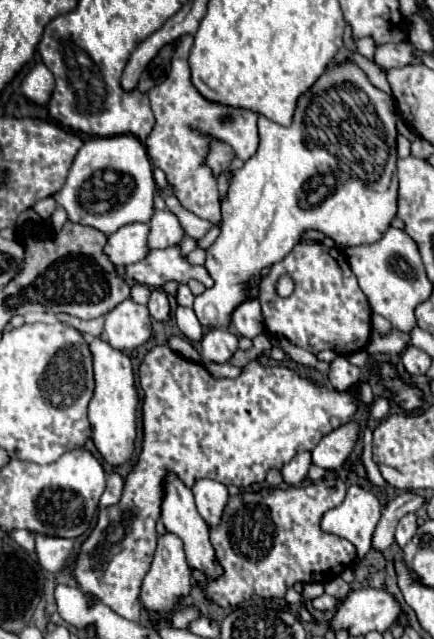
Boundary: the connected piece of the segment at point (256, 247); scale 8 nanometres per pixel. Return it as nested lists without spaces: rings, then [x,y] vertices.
[[[353,58],[331,62],[319,80],[299,96],[291,126],[279,126],[259,114],[259,148],[243,168],[231,172],[231,186],[221,200],[221,232],[207,248],[205,268],[213,278],[213,286],[199,294],[193,304],[203,328],[227,328],[235,308],[259,296],[261,270],[281,262],[297,246],[305,230],[323,232],[341,248],[371,244],[383,236],[397,210],[395,116],[395,100],[375,88]]]

